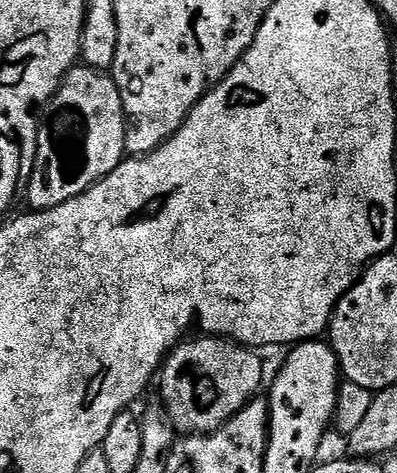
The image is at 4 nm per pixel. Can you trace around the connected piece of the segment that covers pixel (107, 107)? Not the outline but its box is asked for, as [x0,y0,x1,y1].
[27,64,126,210]

